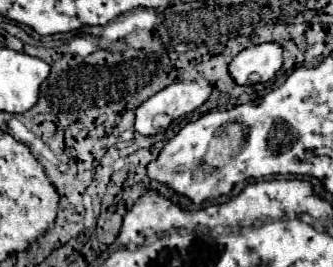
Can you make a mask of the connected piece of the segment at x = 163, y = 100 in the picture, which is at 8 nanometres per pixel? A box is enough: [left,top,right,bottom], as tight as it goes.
[135,81,213,137]

